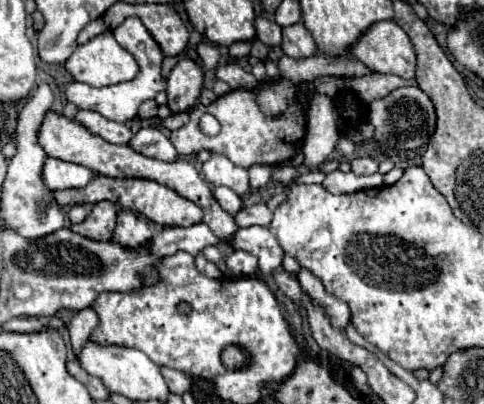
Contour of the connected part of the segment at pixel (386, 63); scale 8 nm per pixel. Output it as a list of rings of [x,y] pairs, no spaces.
[[[376,22],[352,46],[352,56],[364,62],[372,72],[396,74],[400,78],[414,78],[416,54],[408,34],[394,22]]]

